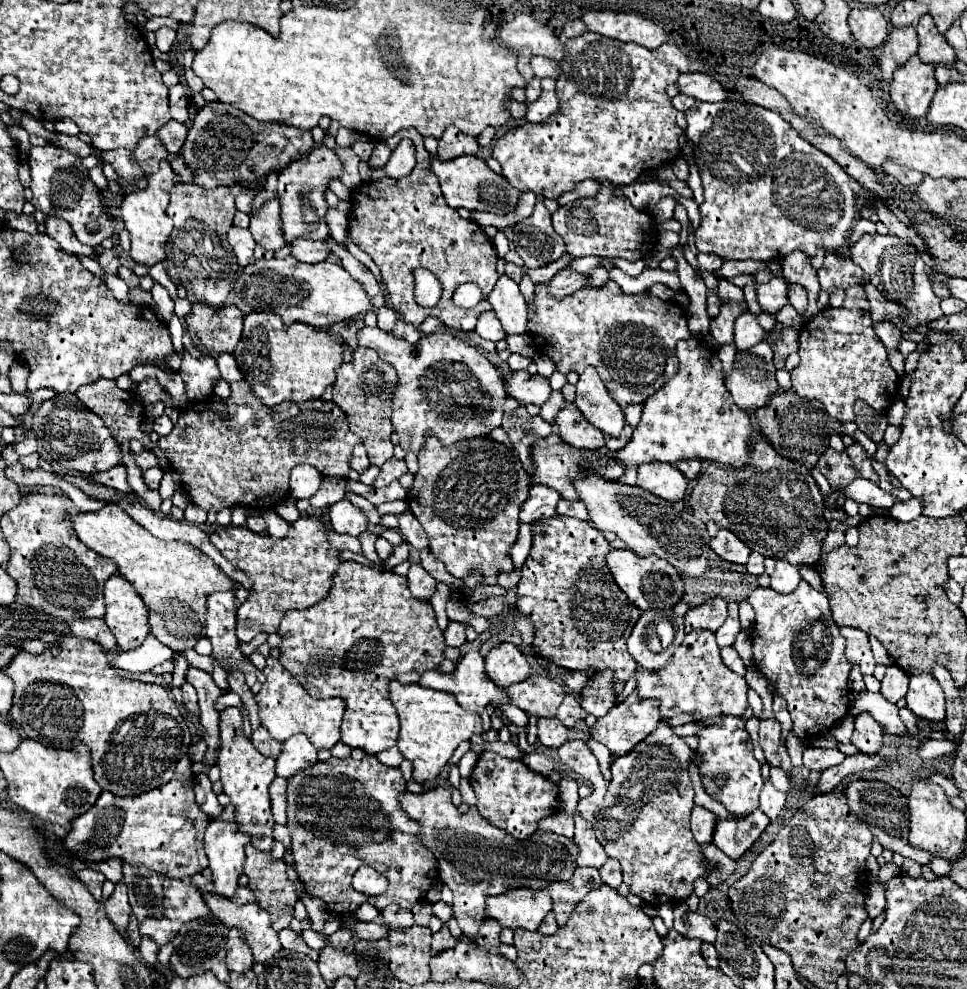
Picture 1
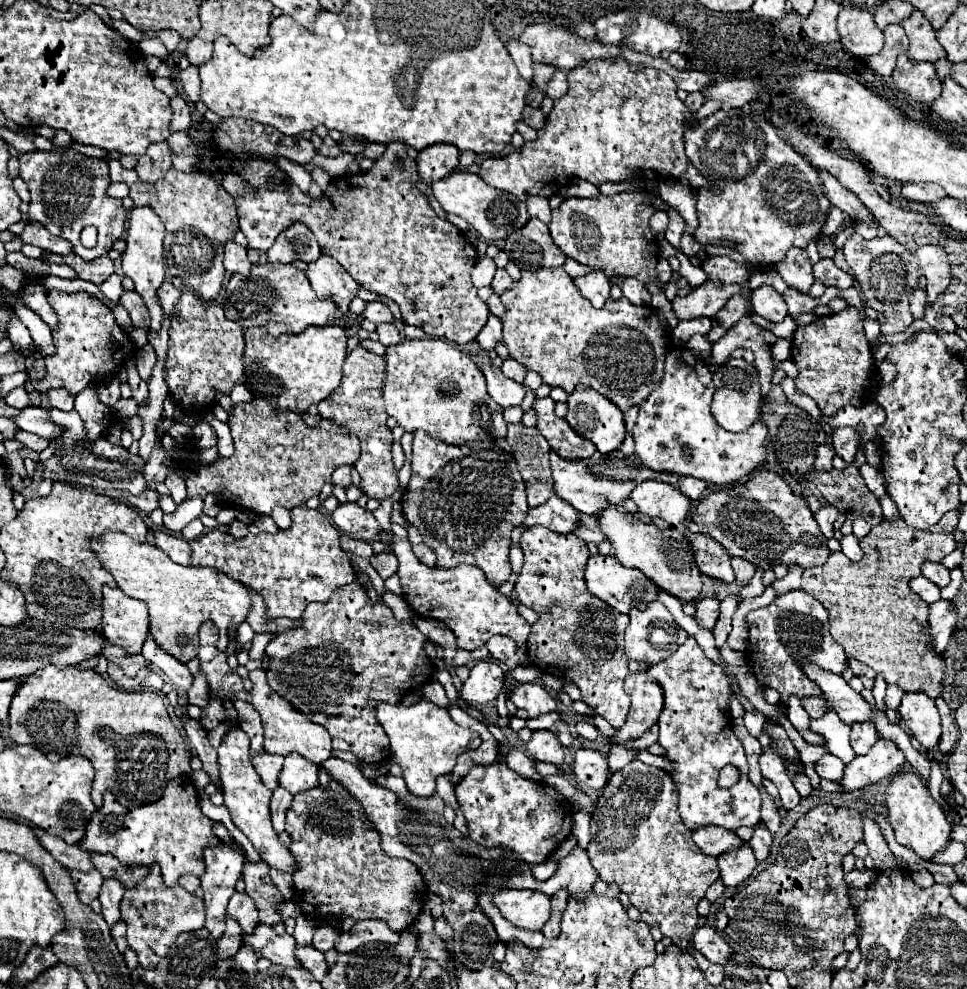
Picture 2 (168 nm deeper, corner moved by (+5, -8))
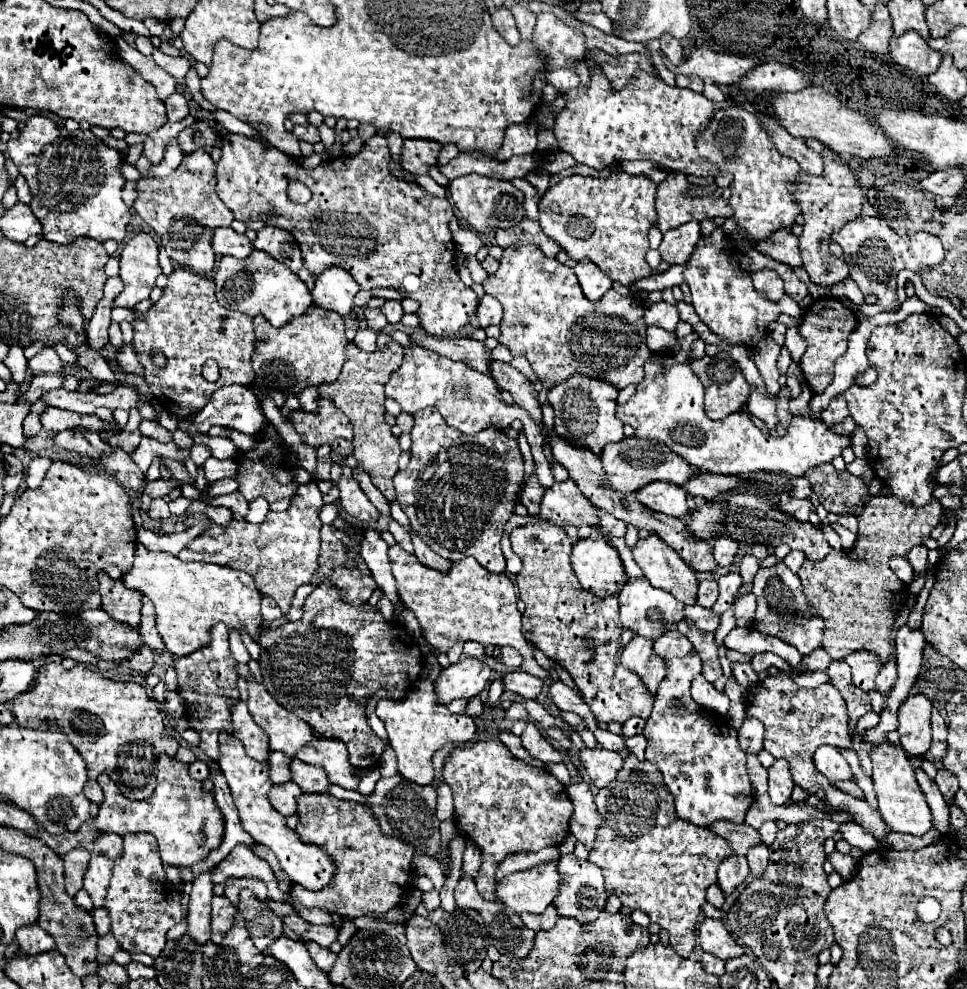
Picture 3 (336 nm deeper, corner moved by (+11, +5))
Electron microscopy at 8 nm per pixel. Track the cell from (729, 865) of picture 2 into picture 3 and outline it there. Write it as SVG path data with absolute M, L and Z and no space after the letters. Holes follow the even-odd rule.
M727 857L717 871L717 885L725 895L731 895L749 877L749 865L745 857Z

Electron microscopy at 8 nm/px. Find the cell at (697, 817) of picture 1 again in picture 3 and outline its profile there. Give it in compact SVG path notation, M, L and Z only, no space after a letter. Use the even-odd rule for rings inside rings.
M717 821L715 825L711 825L711 829L713 829L713 833L719 833L721 837L725 837L731 843L733 851L737 855L743 855L743 857L747 855L747 851L753 845L763 843L759 831L753 829L751 825L745 825L745 823L743 825L733 825L729 821Z

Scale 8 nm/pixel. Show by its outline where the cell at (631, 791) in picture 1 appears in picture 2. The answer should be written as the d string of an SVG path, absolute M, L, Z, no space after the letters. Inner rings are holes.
M633 760L613 774L613 778L609 778L607 786L603 788L603 800L597 802L591 820L591 842L587 854L591 866L605 882L619 884L619 888L629 896L629 902L639 912L649 912L655 916L663 936L669 936L681 950L687 948L699 920L697 904L705 896L705 890L719 878L719 868L715 858L701 854L701 850L691 840L691 830L683 826L677 810L675 782L671 782L669 772Z

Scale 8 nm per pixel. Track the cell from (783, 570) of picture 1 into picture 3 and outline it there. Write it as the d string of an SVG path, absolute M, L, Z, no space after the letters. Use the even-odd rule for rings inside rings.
M791 551L791 553L783 559L783 563L785 563L793 573L799 571L799 567L803 565L803 561L805 561L805 553L801 553L801 551Z

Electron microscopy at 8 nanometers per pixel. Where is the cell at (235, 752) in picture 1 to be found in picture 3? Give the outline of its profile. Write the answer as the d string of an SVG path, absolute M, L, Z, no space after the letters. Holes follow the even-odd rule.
M221 733L219 735L219 747L221 747L221 757L219 757L219 767L231 787L231 795L235 799L235 805L239 809L239 817L241 823L245 827L245 831L259 843L269 847L283 871L289 875L289 879L297 885L303 885L309 891L319 891L327 885L333 883L335 877L335 863L331 857L327 857L327 853L321 847L315 845L307 845L301 841L301 837L287 827L285 819L277 813L277 809L273 809L271 801L269 801L269 789L273 787L273 783L269 781L269 767L265 763L253 761L247 757L243 745L239 739L235 739L229 733Z

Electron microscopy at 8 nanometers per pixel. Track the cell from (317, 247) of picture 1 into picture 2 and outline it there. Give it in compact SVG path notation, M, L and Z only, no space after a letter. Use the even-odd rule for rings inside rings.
M319 256L319 260L307 264L307 278L319 298L333 296L341 312L349 310L351 298L357 294L357 282L335 262L333 256Z

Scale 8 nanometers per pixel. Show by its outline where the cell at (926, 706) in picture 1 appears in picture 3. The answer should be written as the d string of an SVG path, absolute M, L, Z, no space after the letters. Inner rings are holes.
M911 695L899 711L901 747L909 757L923 757L931 747L931 701L923 695Z

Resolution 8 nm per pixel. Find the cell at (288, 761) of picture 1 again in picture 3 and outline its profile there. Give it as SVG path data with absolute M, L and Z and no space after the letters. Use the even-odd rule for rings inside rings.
M293 759L291 773L293 773L293 781L301 785L305 793L329 793L329 787L333 785L321 767L301 763L299 759Z

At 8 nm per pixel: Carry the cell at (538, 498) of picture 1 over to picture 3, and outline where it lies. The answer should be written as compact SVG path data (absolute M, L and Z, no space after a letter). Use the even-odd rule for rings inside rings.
M567 479L563 483L553 483L545 491L541 501L539 517L549 521L551 525L597 525L599 509L577 489L575 481Z

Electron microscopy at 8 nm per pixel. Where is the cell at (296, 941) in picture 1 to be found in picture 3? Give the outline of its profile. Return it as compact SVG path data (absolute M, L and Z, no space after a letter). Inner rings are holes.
M307 943L307 951L311 953L313 961L315 961L325 973L331 971L331 967L333 967L333 963L335 963L335 959L337 959L337 955L333 955L333 951L323 949L323 947L315 945L315 943Z

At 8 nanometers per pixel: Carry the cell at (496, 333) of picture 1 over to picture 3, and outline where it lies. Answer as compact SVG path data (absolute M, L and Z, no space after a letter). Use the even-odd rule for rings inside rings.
M483 295L483 299L479 301L479 307L477 307L479 325L481 325L481 327L499 325L499 323L501 323L501 317L503 317L501 303L499 303L495 297L491 297L491 295Z

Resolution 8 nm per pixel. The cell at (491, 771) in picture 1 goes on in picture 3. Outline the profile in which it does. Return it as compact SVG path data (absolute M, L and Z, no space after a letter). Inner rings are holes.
M497 737L455 747L443 763L443 777L453 791L453 821L457 829L481 851L483 861L473 881L487 901L495 901L495 871L505 857L521 851L537 853L545 847L557 847L569 835L573 805L565 793L565 785L547 769L533 767L511 755Z

